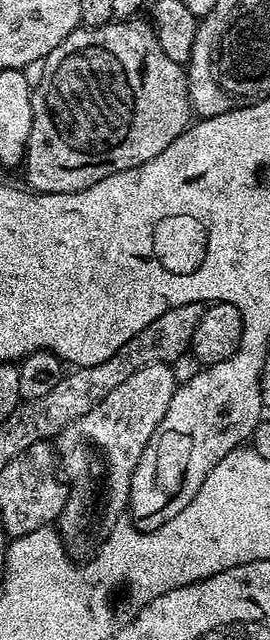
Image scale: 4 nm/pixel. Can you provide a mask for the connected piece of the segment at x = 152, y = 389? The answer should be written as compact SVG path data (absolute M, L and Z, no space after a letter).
M169 364L144 366L144 370L136 370L136 374L132 374L132 378L126 379L125 382L120 382L120 386L116 386L116 390L112 390L112 394L108 394L108 398L104 398L100 406L92 406L92 410L88 410L84 418L76 418L76 422L64 426L64 430L58 433L56 456L68 481L68 491L66 508L58 515L56 529L71 560L89 560L123 519L130 503L130 487L140 458L146 447L155 439L154 431L161 426L162 419L170 412L170 403L173 402L174 391L178 388L177 382L174 381L174 370Z

